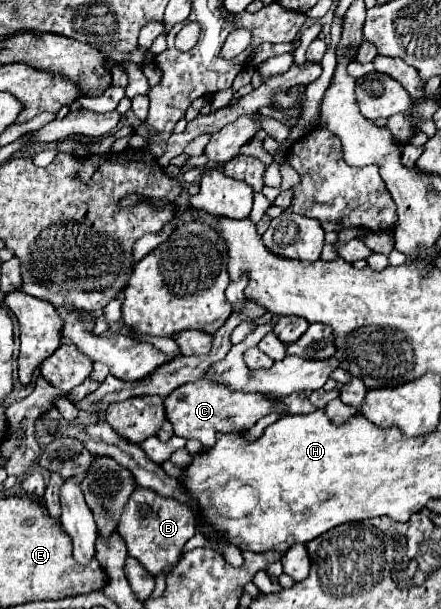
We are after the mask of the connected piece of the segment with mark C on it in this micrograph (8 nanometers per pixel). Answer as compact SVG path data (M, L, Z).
M206 381L186 383L172 391L164 399L166 417L174 425L174 433L186 439L198 439L204 447L214 445L214 433L230 433L250 429L258 419L270 415L274 411L274 403L260 393L230 393L230 389L222 389L220 385L206 385Z

